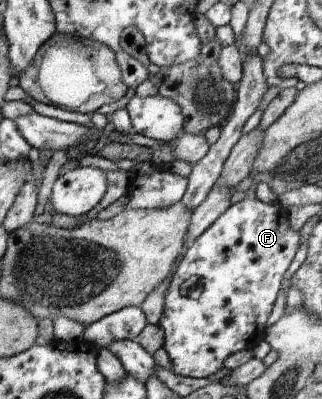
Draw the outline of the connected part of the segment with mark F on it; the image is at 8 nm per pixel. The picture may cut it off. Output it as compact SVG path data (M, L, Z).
M253 189L247 191L247 196L235 204L231 204L231 207L218 217L195 241L191 241L187 246L187 251L183 254L183 259L179 261L173 277L171 277L171 283L165 291L165 303L163 307L163 315L159 320L158 325L164 330L164 348L168 353L169 359L173 365L173 371L175 374L187 376L187 377L211 377L214 373L217 373L220 369L223 369L223 363L225 359L231 355L231 353L237 353L241 350L252 349L259 341L264 339L266 333L265 323L267 323L267 317L271 315L273 310L273 305L275 305L275 299L279 295L279 289L281 286L281 281L289 269L293 259L295 258L295 253L299 249L299 238L300 231L293 229L290 225L289 219L287 219L287 214L283 208L275 202L273 204L267 204L261 202L255 196L255 190Z

